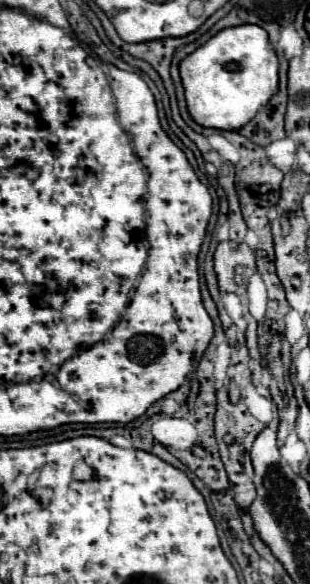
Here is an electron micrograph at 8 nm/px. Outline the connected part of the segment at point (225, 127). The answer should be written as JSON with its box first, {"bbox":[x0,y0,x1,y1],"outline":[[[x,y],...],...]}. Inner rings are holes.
{"bbox":[180,25,278,131],"outline":[[[258,25],[226,27],[180,63],[180,77],[186,89],[188,111],[198,125],[222,131],[236,131],[244,127],[258,113],[258,109],[264,107],[278,91],[278,57],[270,45],[268,33],[264,33],[264,29],[260,29]]]}

